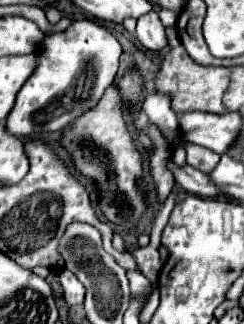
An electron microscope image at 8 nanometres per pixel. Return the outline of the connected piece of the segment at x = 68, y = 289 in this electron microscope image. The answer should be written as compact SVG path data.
M63 270L59 274L59 282L63 286L63 298L65 298L65 302L69 306L83 304L83 300L85 300L85 288L83 288L83 284L77 280L77 276L73 272Z

